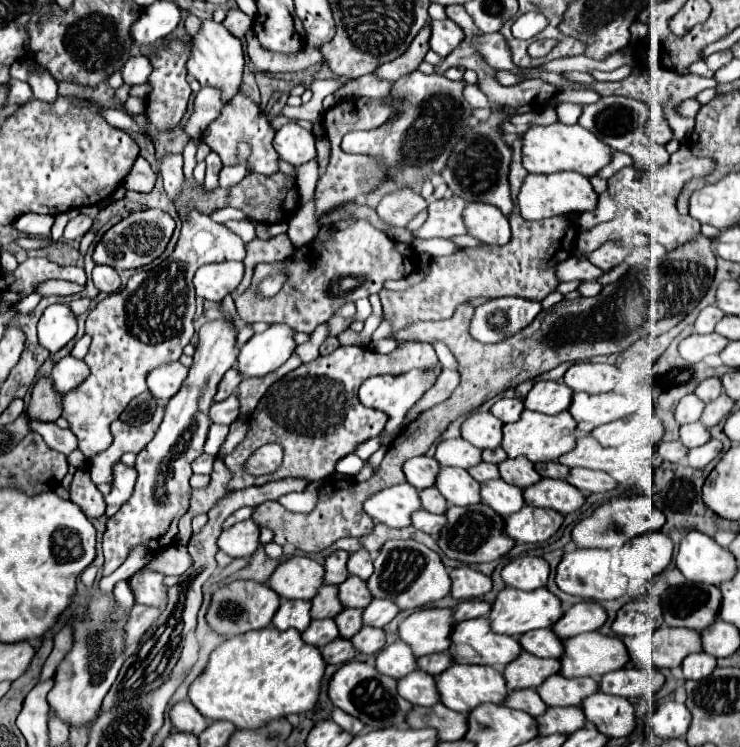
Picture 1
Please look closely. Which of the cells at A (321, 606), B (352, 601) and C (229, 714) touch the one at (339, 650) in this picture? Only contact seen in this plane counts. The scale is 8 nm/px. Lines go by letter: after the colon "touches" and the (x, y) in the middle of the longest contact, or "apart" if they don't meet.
A: apart
B: apart
C: touches (322, 657)

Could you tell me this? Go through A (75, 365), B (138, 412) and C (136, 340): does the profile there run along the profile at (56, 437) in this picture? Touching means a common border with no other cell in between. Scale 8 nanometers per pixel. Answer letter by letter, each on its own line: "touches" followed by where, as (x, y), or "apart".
A: apart
B: apart
C: touches (75, 437)

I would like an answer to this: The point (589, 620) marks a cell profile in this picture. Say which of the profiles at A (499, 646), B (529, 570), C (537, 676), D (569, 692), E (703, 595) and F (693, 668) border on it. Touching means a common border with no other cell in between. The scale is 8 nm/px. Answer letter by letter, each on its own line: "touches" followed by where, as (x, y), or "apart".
A: apart
B: apart
C: apart
D: apart
E: apart
F: apart

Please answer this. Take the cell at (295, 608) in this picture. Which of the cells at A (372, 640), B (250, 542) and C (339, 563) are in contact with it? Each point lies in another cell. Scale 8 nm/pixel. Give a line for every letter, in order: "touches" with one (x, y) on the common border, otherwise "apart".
A: apart
B: apart
C: apart

